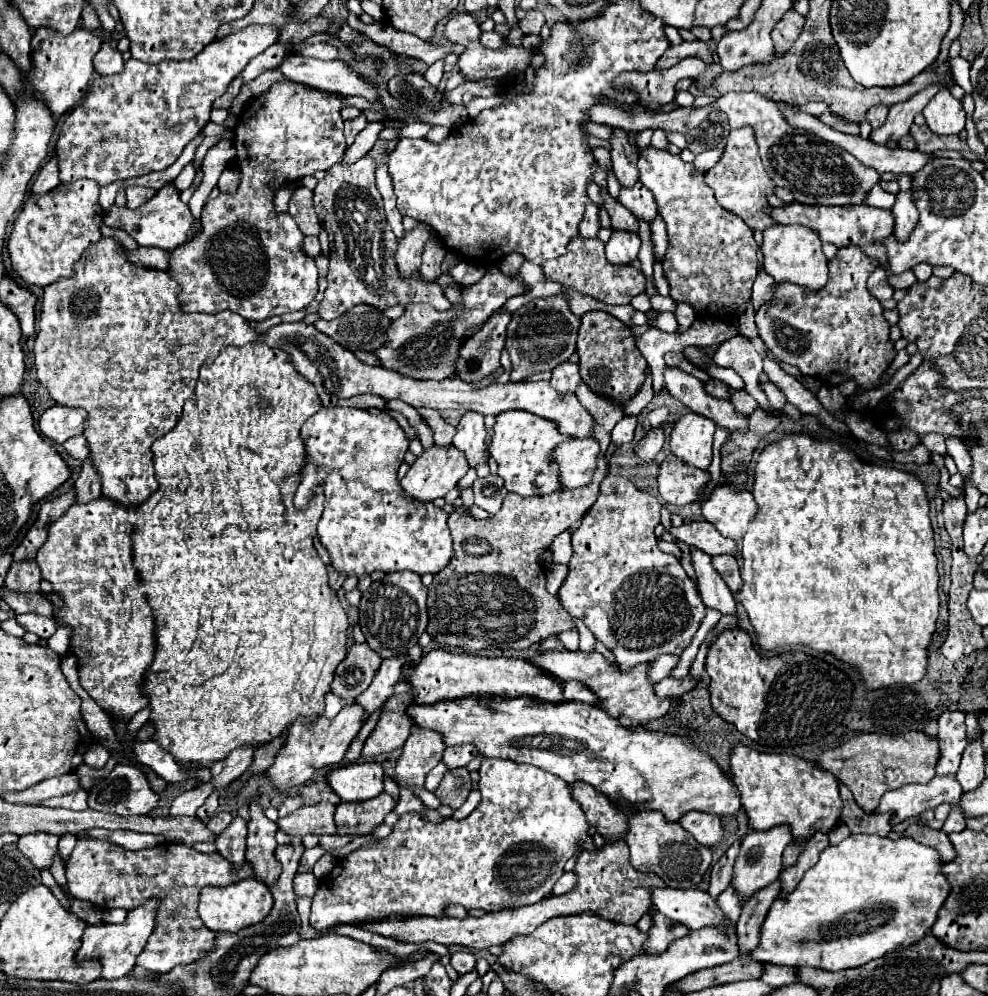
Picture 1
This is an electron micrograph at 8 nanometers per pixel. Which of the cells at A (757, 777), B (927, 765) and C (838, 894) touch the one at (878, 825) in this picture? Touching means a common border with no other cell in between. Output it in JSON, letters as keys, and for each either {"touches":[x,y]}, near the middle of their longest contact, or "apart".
{"A":{"touches":[842,803]},"B":{"touches":[855,800]},"C":{"touches":[870,833]}}

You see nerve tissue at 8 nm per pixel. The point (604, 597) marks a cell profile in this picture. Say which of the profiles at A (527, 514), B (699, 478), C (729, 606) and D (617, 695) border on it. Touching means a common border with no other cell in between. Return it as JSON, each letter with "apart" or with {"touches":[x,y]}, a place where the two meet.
{"A":{"touches":[596,497]},"B":{"touches":[662,501]},"C":{"touches":[698,594]},"D":{"touches":[631,668]}}

